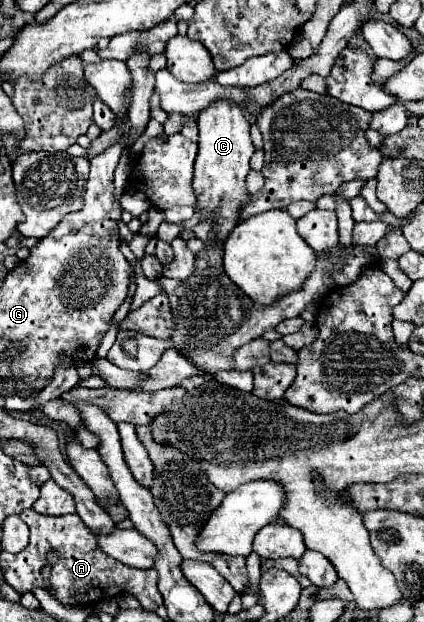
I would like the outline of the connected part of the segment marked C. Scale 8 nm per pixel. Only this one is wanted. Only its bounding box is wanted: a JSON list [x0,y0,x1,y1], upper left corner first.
[171,99,347,373]

